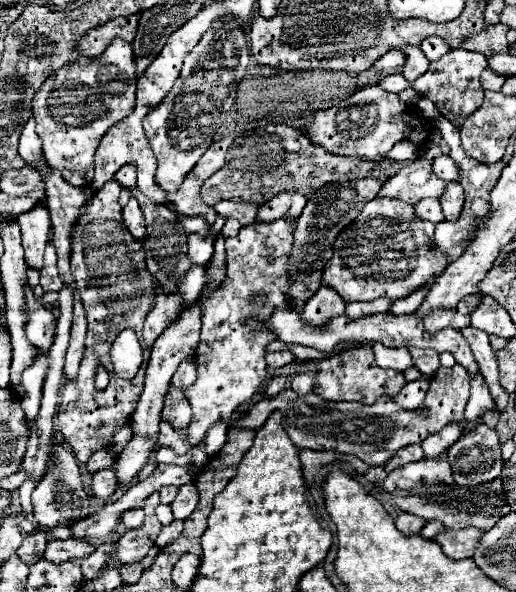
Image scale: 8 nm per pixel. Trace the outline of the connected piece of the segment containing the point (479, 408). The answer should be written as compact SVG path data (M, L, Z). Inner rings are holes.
M476 373L470 381L470 399L468 399L468 413L466 413L468 425L464 427L464 431L474 429L474 425L478 423L476 417L480 417L480 413L484 413L488 409L496 409L496 407L494 407L494 401L488 393L488 387L486 387L482 375Z

